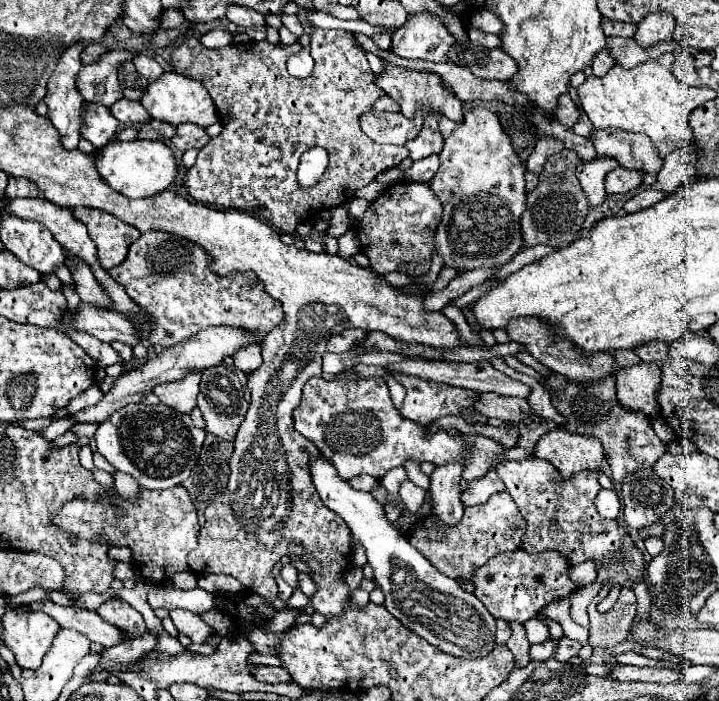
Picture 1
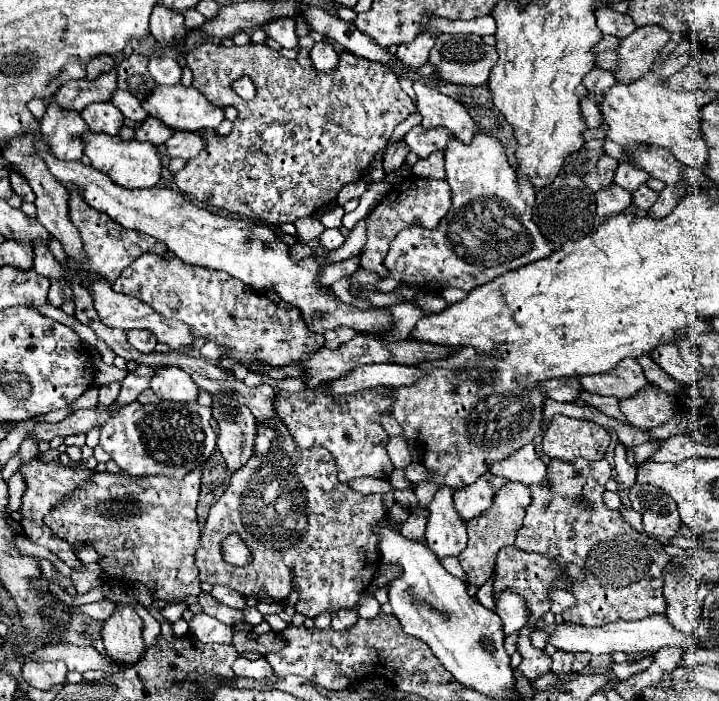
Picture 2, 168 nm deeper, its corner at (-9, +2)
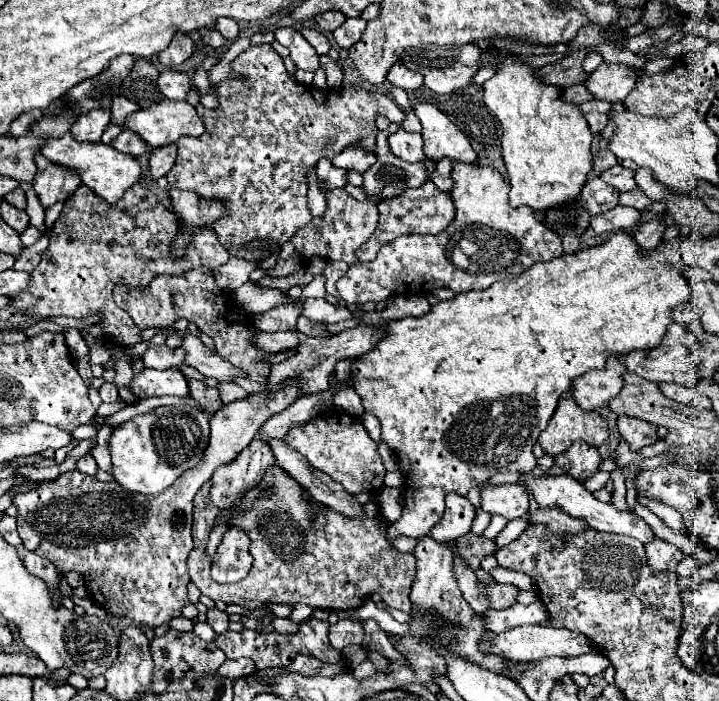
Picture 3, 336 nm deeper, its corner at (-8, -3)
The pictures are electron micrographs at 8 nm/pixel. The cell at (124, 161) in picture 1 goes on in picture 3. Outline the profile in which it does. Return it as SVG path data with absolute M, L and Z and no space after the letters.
M71 133L63 135L61 139L49 139L47 145L41 147L41 153L57 165L77 169L83 183L87 187L91 187L107 203L117 203L129 187L133 187L141 181L141 165L137 161L137 157L121 153L115 147L105 145L105 143L85 143L85 141L79 143L73 139Z

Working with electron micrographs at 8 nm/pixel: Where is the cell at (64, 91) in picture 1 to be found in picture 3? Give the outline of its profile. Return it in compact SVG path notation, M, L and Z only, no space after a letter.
M41 153L35 155L35 163L37 163L37 175L33 189L45 209L57 201L65 201L81 185L81 177L77 175L77 171L59 167L47 161L47 157L43 157Z

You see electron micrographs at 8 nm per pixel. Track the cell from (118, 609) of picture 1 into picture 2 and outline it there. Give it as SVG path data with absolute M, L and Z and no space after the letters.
M118 606L102 626L102 640L108 658L116 658L116 662L124 662L126 666L138 662L146 648L142 628L142 618L134 608Z

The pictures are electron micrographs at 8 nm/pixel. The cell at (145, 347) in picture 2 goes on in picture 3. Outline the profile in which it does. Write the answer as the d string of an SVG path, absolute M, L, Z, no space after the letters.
M153 345L143 353L143 365L151 369L171 369L181 367L183 363L183 351L169 349L167 345Z

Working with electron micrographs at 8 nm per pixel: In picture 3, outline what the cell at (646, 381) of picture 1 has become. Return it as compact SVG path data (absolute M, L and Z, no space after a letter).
M619 417L617 427L621 437L631 445L633 451L657 441L657 425L651 425L637 417Z

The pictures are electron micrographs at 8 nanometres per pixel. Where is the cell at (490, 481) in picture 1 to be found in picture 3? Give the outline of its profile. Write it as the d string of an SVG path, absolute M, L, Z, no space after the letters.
M449 493L445 497L445 503L447 503L445 513L429 535L437 541L455 541L457 537L467 535L471 531L475 519L475 507L467 497L457 493Z

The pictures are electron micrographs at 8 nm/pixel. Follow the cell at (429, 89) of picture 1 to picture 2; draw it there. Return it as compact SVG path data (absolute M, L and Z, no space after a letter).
M414 82L414 92L418 96L418 110L422 114L424 128L444 126L460 142L472 142L474 122L460 102L440 94L436 88L430 88L422 82Z

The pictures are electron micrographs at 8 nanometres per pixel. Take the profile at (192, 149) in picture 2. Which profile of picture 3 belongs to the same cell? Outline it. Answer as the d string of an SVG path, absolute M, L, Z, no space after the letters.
M177 145L155 147L151 151L151 159L149 159L149 167L151 167L153 179L159 179L159 177L167 175L167 171L173 167L175 159L177 159Z

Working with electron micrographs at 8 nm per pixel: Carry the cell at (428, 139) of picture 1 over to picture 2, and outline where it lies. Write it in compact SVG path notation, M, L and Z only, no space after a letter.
M414 126L406 136L404 142L406 146L416 152L420 158L428 158L430 154L434 154L436 150L442 150L448 142L450 134L444 128L432 128L426 130L424 126Z

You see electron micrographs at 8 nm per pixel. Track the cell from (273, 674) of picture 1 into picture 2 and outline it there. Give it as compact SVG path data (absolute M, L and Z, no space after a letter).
M236 658L236 662L232 664L232 670L238 678L268 678L272 676L272 668L264 658L258 660L248 660L248 658Z

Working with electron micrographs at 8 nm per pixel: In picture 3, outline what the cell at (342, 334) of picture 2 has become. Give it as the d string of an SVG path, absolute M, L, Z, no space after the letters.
M305 317L297 319L297 329L307 337L331 337L331 333L323 323L313 323L313 321L307 321Z

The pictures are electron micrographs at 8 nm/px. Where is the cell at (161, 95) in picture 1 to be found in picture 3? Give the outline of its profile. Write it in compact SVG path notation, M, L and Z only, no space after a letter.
M163 99L147 109L135 111L135 115L127 117L125 127L139 133L151 147L177 143L183 135L199 137L205 133L205 125L195 107L187 101L171 99Z

